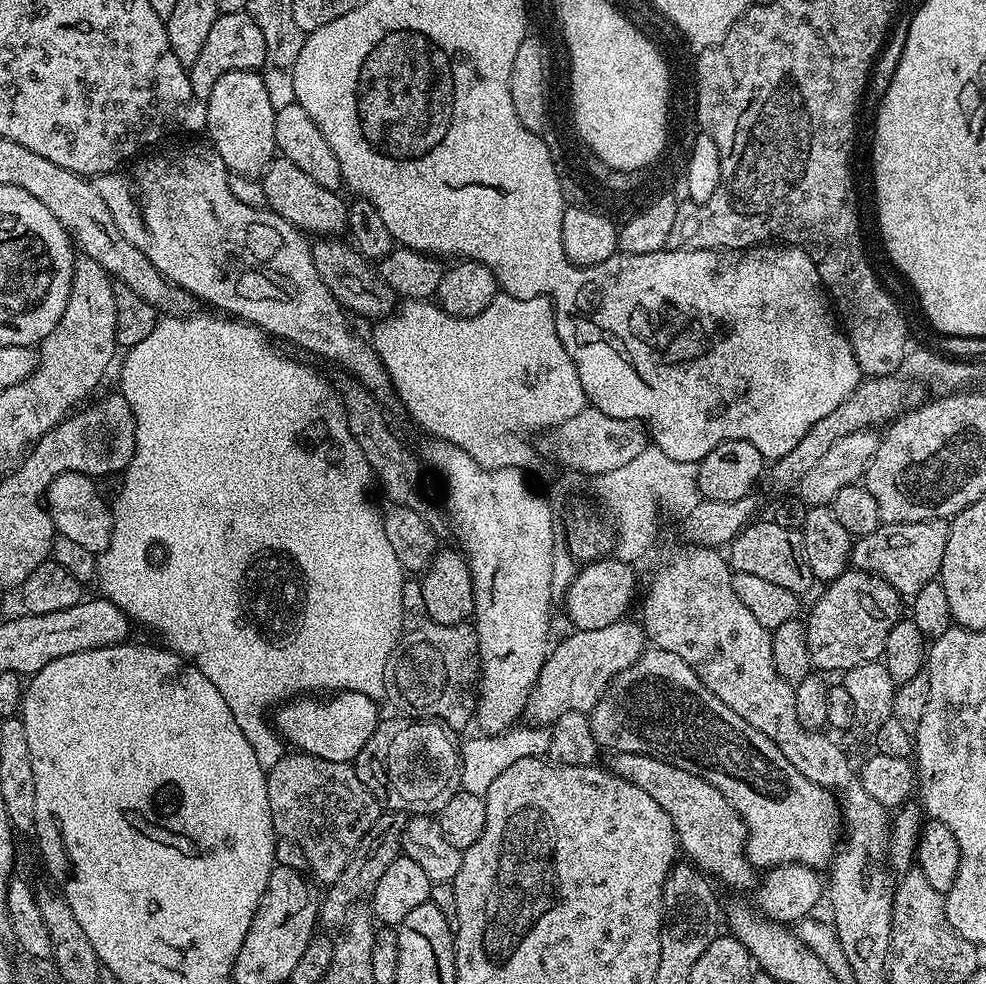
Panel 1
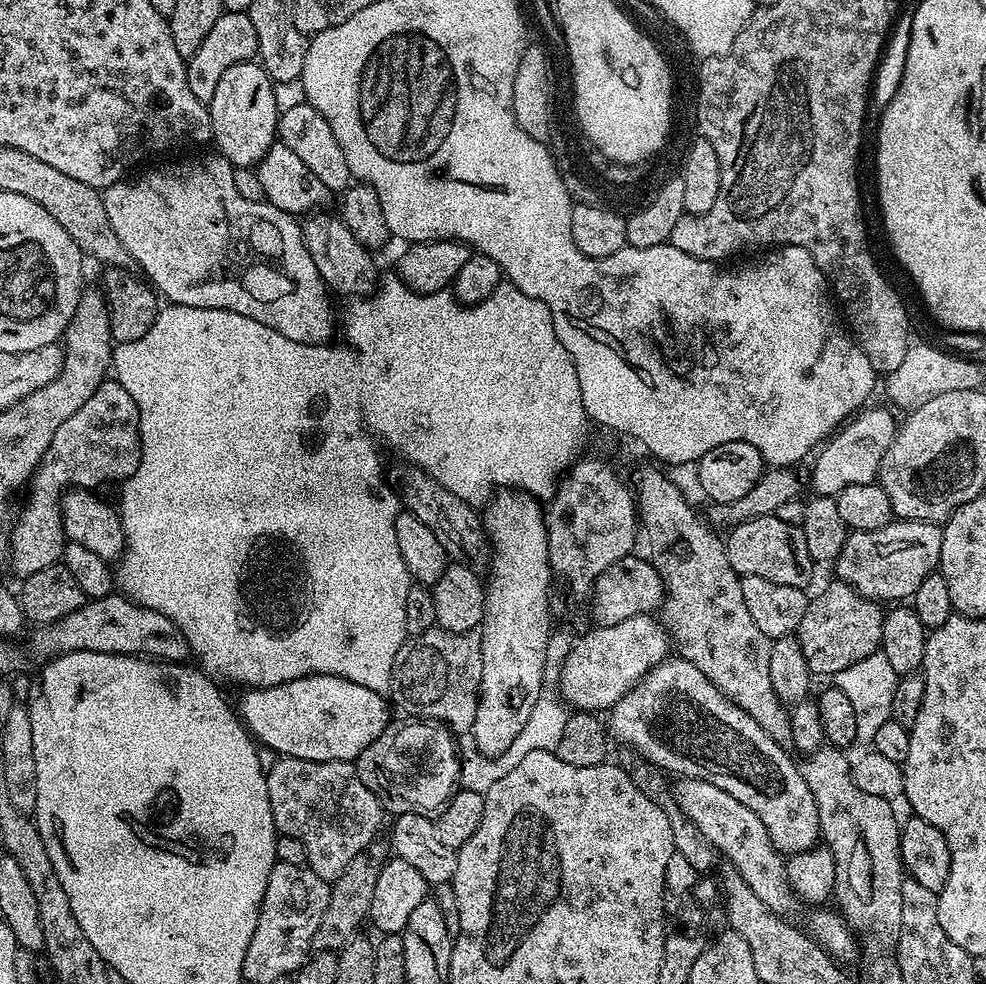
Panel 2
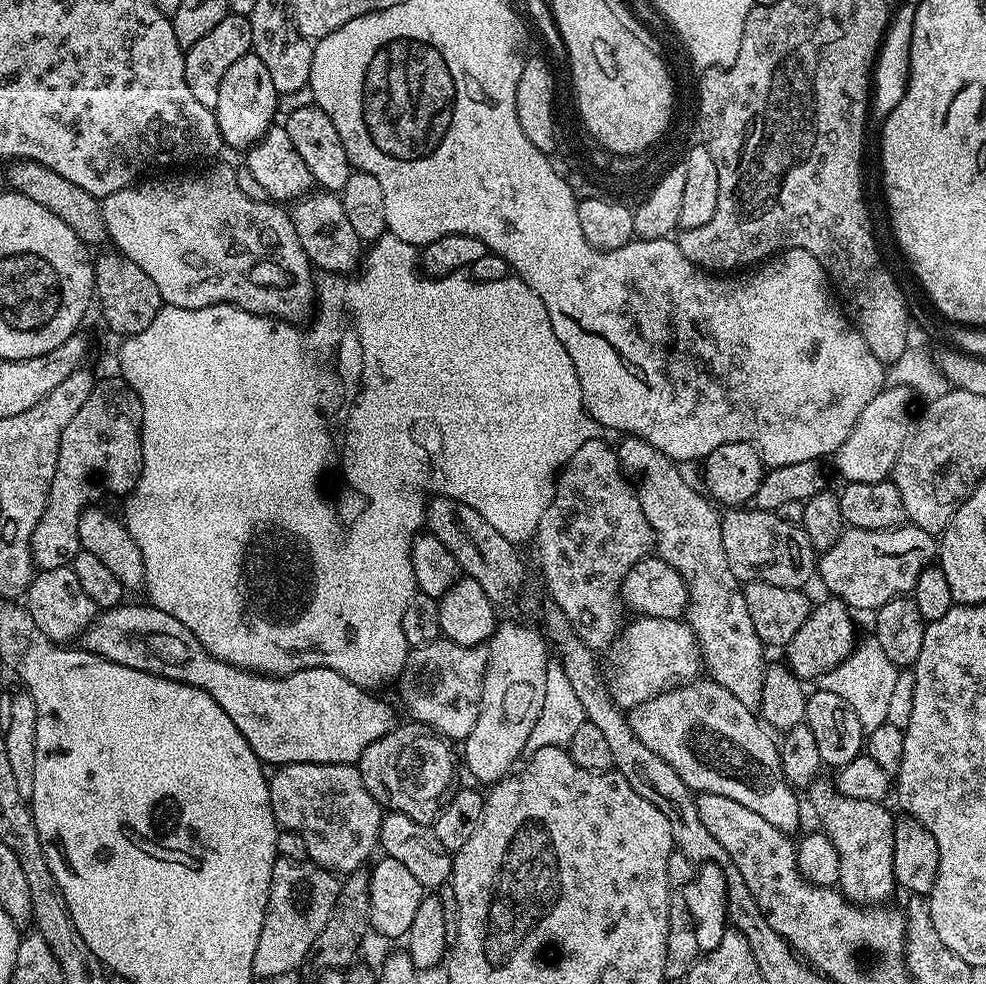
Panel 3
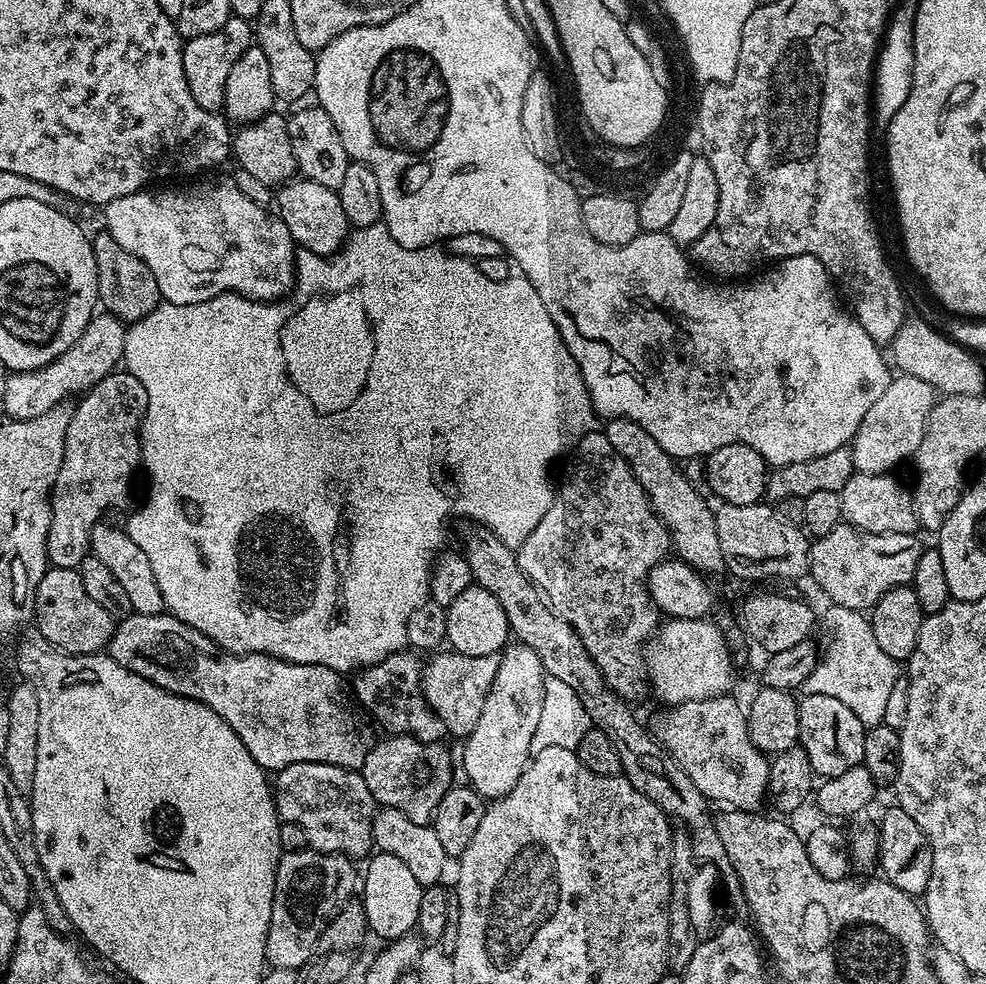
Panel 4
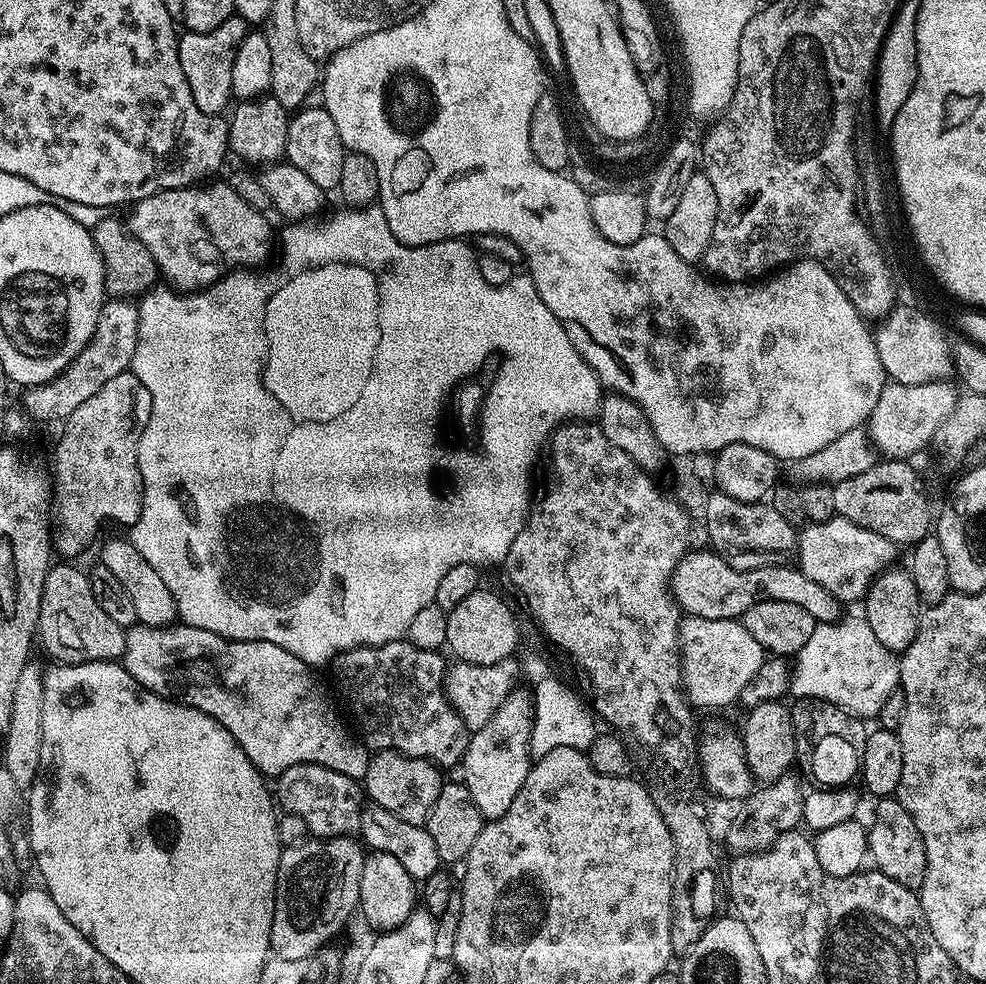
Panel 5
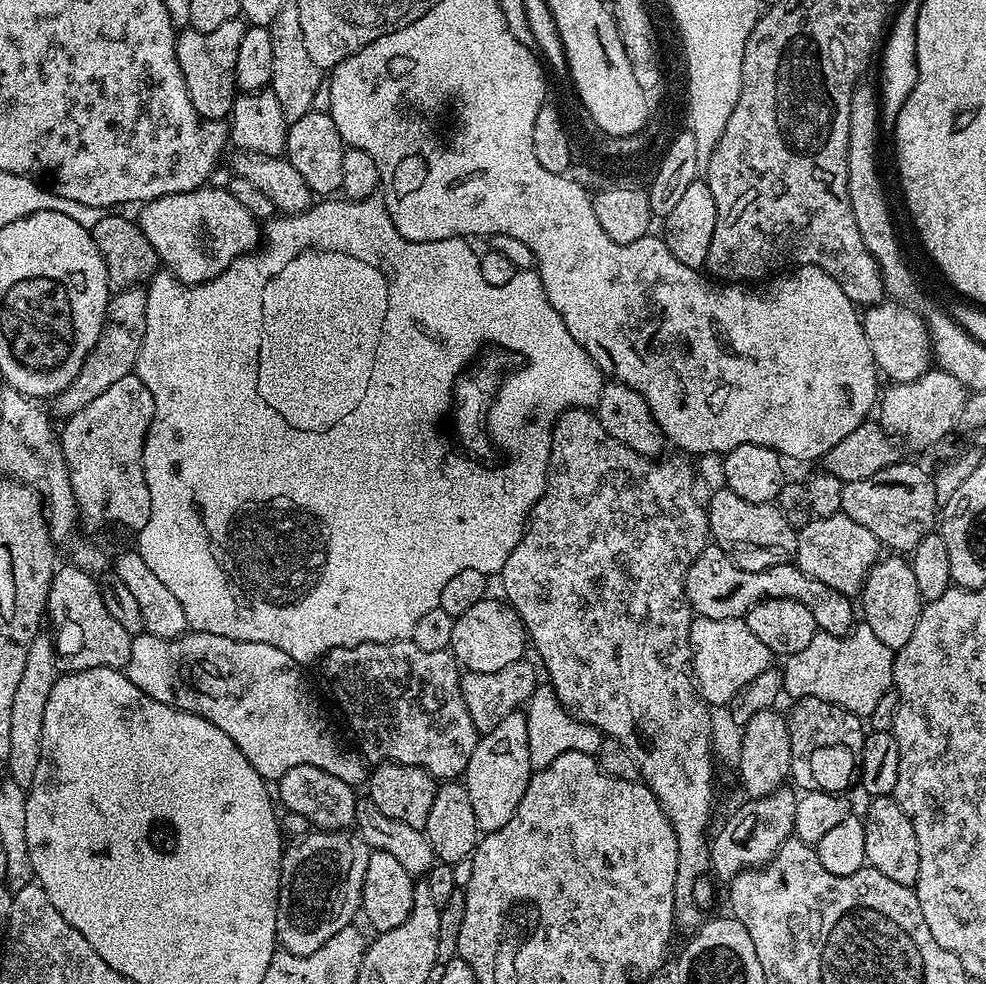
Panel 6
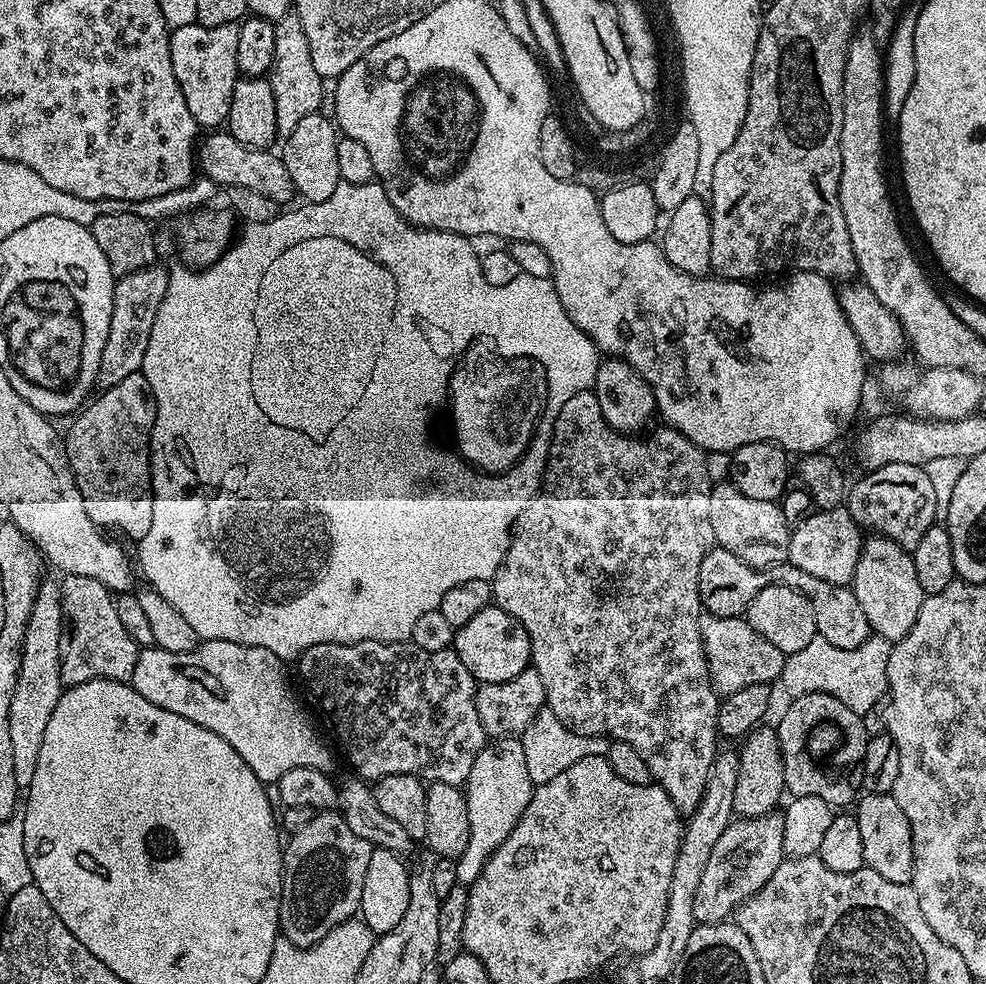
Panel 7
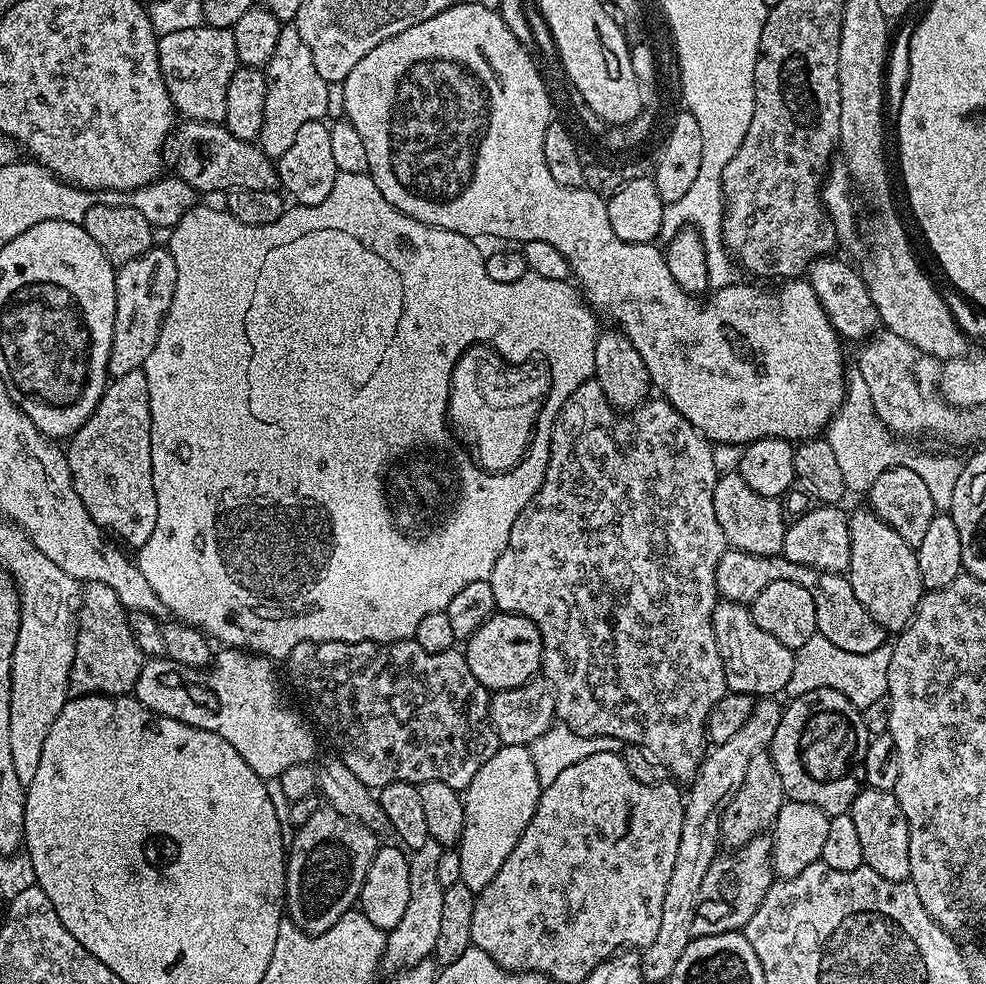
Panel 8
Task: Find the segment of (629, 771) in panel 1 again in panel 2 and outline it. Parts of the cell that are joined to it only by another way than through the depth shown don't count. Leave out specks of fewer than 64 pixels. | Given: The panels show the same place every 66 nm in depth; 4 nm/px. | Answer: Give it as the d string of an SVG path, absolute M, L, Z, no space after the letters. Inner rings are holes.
M680 778L675 783L671 785L671 790L676 805L680 807L682 814L686 814L686 818L690 818L690 822L694 822L701 838L716 847L734 864L735 870L770 910L780 917L787 917L787 912L792 907L797 907L798 901L788 882L786 860L770 842L766 826L762 826L762 820L754 814L754 810L750 810L750 806L742 806L742 802L738 802L738 798L731 794L726 794L726 790L718 790L714 782Z

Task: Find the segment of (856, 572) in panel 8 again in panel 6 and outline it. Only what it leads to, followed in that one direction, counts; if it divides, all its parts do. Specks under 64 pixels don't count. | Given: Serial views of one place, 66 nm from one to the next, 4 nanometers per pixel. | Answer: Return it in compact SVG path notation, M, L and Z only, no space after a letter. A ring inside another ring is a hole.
M888 554L877 560L864 579L864 587L858 600L864 603L863 623L868 624L882 645L899 650L906 646L906 642L910 642L914 626L918 626L922 594L918 590L918 578L911 563L903 555Z

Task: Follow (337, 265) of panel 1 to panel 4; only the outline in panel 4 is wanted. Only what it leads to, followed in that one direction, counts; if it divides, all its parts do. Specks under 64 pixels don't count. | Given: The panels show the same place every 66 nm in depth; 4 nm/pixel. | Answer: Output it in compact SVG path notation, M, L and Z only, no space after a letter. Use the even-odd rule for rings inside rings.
M293 178L281 183L274 192L274 208L280 221L290 230L292 239L305 252L330 257L343 248L350 235L350 225L346 210L342 210L339 191L318 186L318 182L313 180Z

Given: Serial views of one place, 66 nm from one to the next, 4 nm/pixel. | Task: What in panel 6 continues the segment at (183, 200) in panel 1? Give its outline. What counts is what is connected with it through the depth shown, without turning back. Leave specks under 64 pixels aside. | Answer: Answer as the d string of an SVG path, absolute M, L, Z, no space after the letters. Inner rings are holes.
M212 187L195 188L192 192L149 200L139 209L141 212L140 216L138 215L138 223L142 234L146 234L150 246L154 246L161 265L186 286L205 284L207 280L222 274L226 262L255 253L262 240L261 225L256 217L250 214L250 210L245 210L234 198L234 194L228 192L227 187Z

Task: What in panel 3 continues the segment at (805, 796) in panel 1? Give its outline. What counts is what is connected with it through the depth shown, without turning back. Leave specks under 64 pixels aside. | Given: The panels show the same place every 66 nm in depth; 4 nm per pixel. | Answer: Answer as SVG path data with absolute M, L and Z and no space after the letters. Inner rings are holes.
M697 678L677 687L668 688L636 705L627 713L630 730L638 734L638 742L647 746L670 766L674 766L674 774L686 782L693 793L709 792L722 794L722 798L734 798L734 802L742 802L746 810L754 810L754 814L762 814L770 826L789 834L795 833L800 824L800 800L797 789L789 784L784 776L780 749L775 739L771 740L769 729L758 719L753 709L742 706L726 686L717 684L711 678Z

